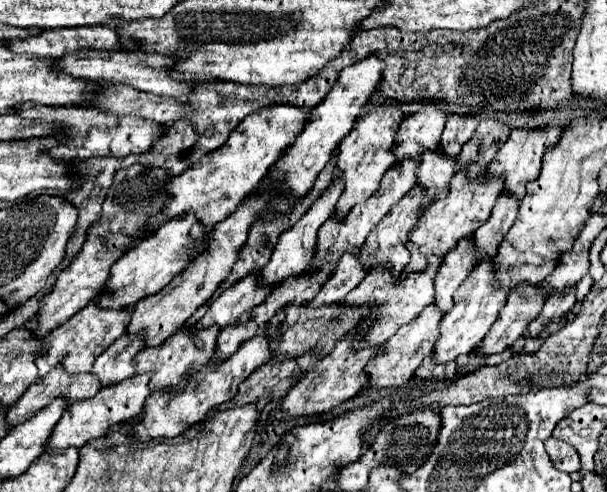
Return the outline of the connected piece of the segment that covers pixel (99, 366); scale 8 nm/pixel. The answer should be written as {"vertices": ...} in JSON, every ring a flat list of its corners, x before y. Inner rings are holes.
{"vertices":[[125,334,117,338,105,352,101,352,101,356,97,356,93,364,93,374,99,376,103,386,131,378,135,374,135,356,143,346,145,340,141,334]]}

